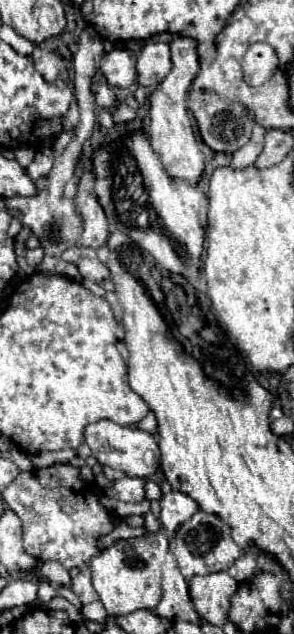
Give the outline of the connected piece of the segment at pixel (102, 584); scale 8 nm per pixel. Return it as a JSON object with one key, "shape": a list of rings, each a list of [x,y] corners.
{"shape":[[[158,532],[142,538],[116,540],[112,546],[100,550],[100,554],[88,562],[92,586],[110,618],[126,616],[138,608],[152,610],[160,602],[160,564],[166,556],[166,550],[168,540],[162,532]]]}

